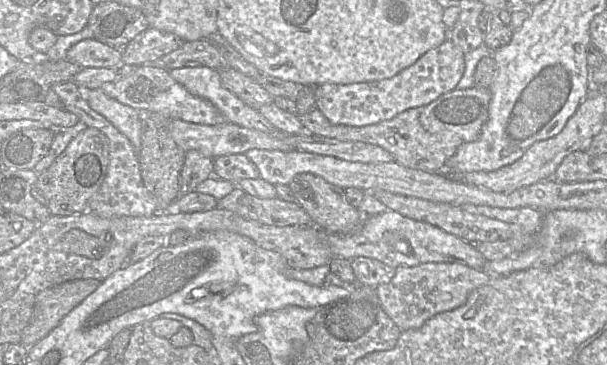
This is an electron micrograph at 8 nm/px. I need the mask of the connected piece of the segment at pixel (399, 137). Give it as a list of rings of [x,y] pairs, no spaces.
[[[473,86],[468,89],[454,89],[426,106],[411,108],[388,121],[362,127],[334,125],[317,108],[297,116],[311,134],[377,145],[391,153],[393,161],[405,167],[429,173],[443,173],[446,162],[462,144],[479,138],[488,119],[490,101],[489,88]]]

